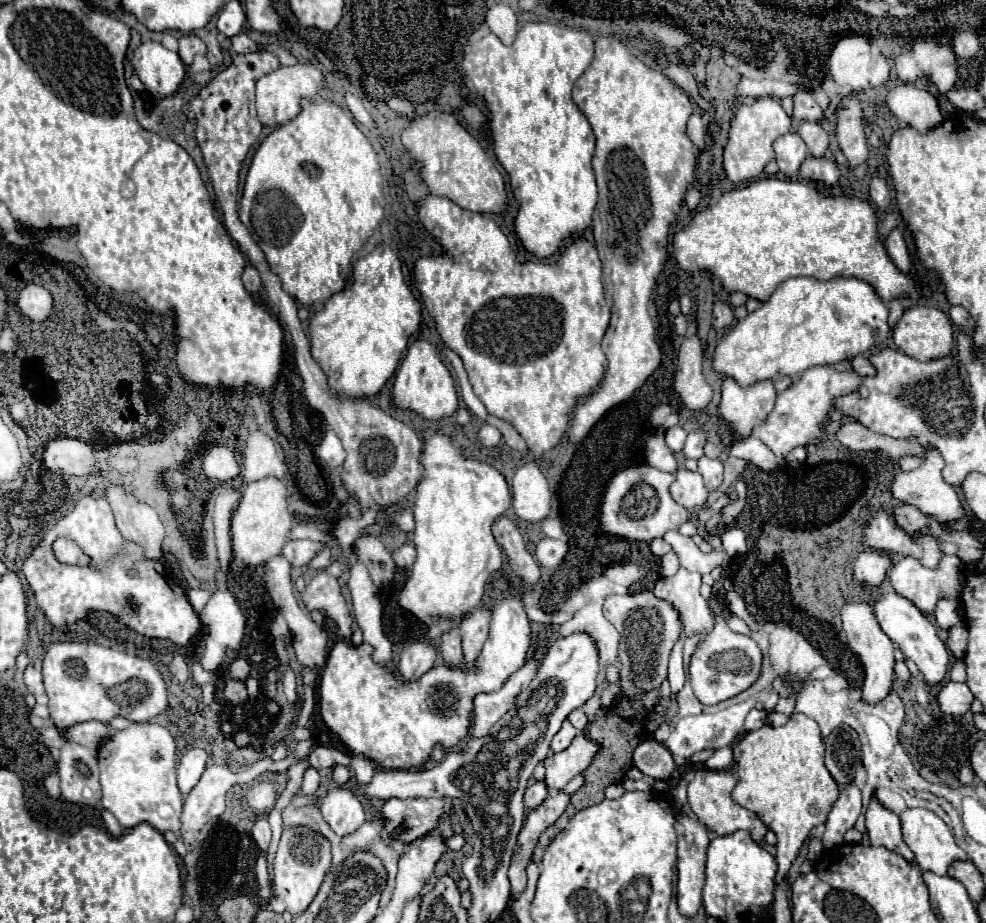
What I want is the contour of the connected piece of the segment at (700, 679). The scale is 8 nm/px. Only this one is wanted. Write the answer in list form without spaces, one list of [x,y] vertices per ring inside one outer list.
[[[721,615],[715,618],[714,625],[715,628],[697,646],[689,666],[689,682],[701,704],[717,704],[743,692],[757,680],[761,668],[761,652],[751,636],[731,632]]]

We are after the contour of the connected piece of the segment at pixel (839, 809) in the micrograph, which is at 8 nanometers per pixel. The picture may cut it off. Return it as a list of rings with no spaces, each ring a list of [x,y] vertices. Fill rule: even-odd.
[[[849,784],[849,788],[843,788],[839,792],[837,802],[833,804],[827,822],[825,822],[825,834],[823,834],[823,848],[833,848],[843,842],[843,836],[847,830],[853,828],[857,816],[861,814],[861,792],[855,784]]]

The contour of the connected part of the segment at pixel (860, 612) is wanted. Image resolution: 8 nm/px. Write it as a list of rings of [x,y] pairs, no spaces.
[[[849,602],[843,606],[841,610],[843,616],[843,632],[845,632],[845,640],[851,648],[851,652],[859,658],[863,670],[865,670],[865,682],[863,682],[863,694],[861,700],[867,704],[879,704],[881,700],[887,698],[887,694],[891,692],[893,686],[893,642],[883,634],[883,630],[879,628],[869,604],[865,602]]]

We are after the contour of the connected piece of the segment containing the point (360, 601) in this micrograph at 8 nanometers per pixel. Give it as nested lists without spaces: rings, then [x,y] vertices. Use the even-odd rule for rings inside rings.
[[[361,560],[353,564],[347,586],[353,598],[355,620],[363,630],[363,642],[373,646],[373,660],[379,666],[387,666],[392,657],[393,644],[383,636],[381,602],[377,596],[377,588],[373,586],[367,566]]]

